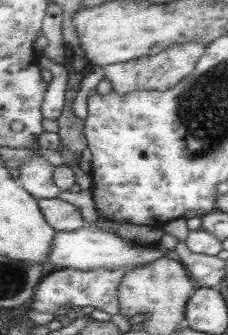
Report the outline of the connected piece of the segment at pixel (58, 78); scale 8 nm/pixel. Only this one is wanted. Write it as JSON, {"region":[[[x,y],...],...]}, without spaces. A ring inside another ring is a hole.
{"region":[[[43,54],[37,55],[37,65],[51,72],[50,84],[46,88],[40,105],[42,118],[54,120],[62,114],[65,73],[63,64],[50,62]]]}

